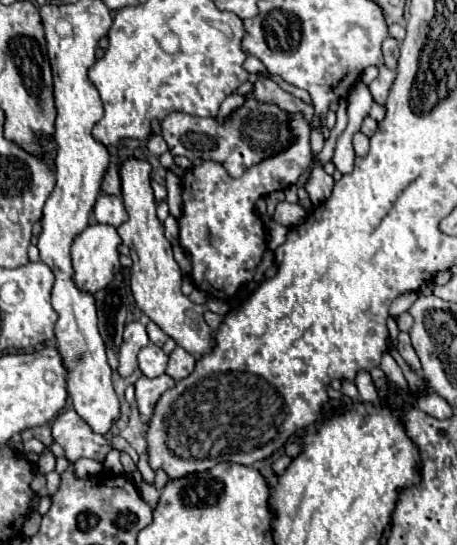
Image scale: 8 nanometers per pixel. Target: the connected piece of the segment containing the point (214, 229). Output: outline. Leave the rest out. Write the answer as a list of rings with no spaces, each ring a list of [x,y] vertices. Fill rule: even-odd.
[[[293,113],[291,115],[291,131],[297,137],[297,141],[287,151],[279,153],[277,157],[265,159],[259,165],[253,165],[239,179],[229,177],[225,173],[223,165],[219,165],[215,161],[205,161],[199,167],[191,167],[183,175],[183,179],[181,179],[181,189],[183,189],[183,215],[181,215],[181,221],[179,221],[181,247],[191,257],[191,265],[193,265],[191,277],[193,277],[193,283],[197,285],[197,289],[201,289],[203,293],[207,293],[213,299],[229,301],[229,297],[233,297],[241,285],[247,285],[253,279],[255,269],[257,269],[257,265],[263,259],[263,253],[267,249],[265,227],[263,227],[261,217],[255,213],[255,201],[259,197],[265,197],[265,195],[273,193],[273,191],[287,189],[289,185],[295,185],[299,175],[307,167],[311,167],[309,125],[307,125],[307,121],[303,119],[301,113]]]

